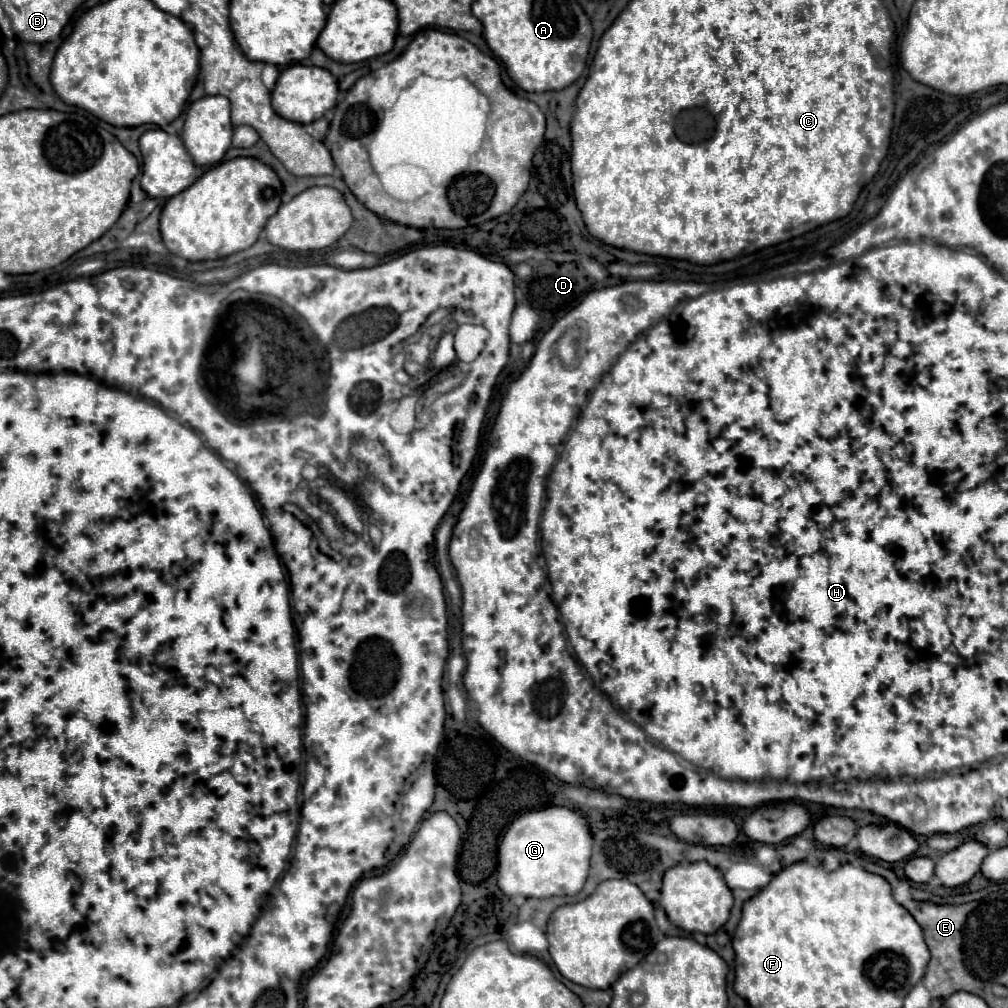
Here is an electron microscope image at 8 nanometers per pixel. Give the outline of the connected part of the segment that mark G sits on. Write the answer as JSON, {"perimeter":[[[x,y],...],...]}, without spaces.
{"perimeter":[[[565,806],[526,811],[515,818],[498,847],[497,884],[507,896],[573,896],[585,884],[591,848],[591,828],[579,812]]]}

